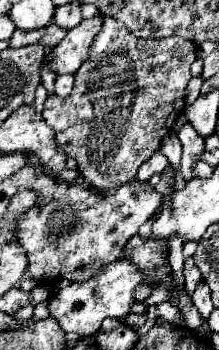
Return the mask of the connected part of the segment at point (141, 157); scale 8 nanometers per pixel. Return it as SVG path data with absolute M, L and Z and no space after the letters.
M103 16L103 28L91 44L89 60L75 72L75 84L67 98L49 96L45 102L45 122L55 128L59 150L75 158L89 186L105 194L131 182L139 166L161 148L163 138L185 110L185 88L191 80L191 64L197 58L197 46L185 38L171 36L161 40L143 40L133 36L115 18Z

